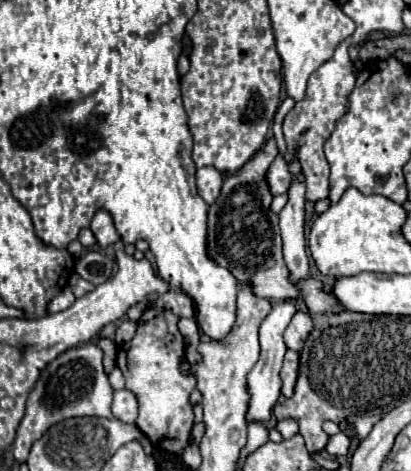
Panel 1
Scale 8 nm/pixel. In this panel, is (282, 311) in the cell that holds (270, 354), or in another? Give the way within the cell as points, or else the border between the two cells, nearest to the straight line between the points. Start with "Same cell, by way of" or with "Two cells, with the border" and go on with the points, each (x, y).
Same cell, by way of (266, 331)

